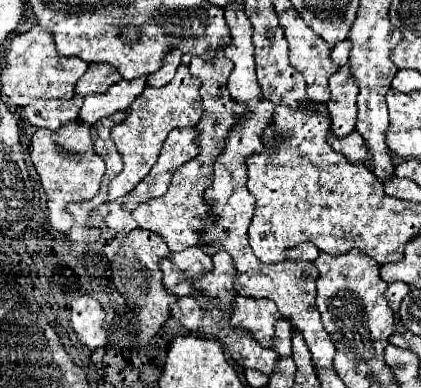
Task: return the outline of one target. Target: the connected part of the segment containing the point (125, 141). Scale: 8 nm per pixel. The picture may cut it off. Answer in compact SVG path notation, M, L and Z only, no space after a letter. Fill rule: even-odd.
M186 65L178 67L176 77L174 81L170 81L170 85L164 85L160 89L146 87L142 95L132 103L132 111L126 117L126 121L122 121L120 125L114 125L112 129L112 139L124 157L124 171L110 181L110 187L108 187L110 201L132 191L150 173L152 165L158 159L162 143L166 141L172 129L198 125L202 115L204 115L204 107L200 97L200 79L192 77Z

